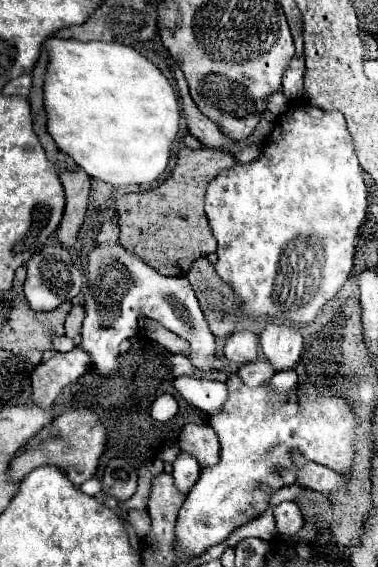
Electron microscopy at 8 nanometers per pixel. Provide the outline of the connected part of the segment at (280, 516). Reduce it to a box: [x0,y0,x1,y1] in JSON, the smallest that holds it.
[273,502,303,536]

